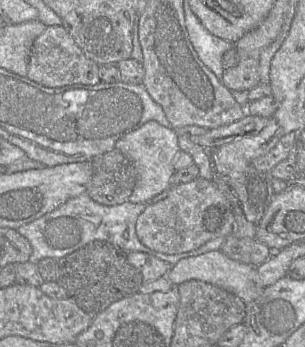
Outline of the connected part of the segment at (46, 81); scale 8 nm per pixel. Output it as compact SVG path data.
M62 25L48 26L31 46L27 77L49 88L72 84L95 85L100 82L100 66L85 56Z

